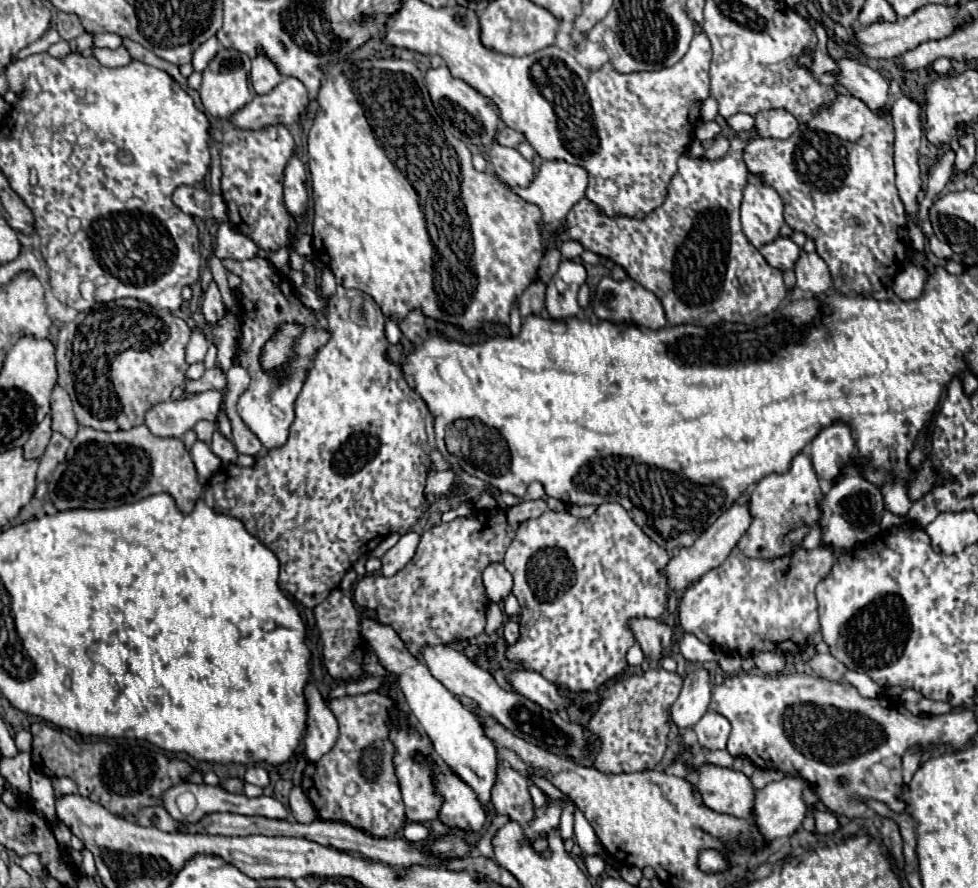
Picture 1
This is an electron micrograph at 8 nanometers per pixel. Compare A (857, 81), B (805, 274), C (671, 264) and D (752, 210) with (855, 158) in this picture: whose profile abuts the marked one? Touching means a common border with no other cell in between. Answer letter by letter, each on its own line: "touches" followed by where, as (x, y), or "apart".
A: touches (865, 102)
B: touches (826, 266)
C: touches (742, 158)
D: touches (774, 190)

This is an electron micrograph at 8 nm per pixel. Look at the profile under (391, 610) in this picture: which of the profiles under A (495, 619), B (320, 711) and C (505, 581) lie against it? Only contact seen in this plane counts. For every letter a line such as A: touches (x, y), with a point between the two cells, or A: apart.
A: touches (485, 615)
B: apart
C: touches (482, 579)

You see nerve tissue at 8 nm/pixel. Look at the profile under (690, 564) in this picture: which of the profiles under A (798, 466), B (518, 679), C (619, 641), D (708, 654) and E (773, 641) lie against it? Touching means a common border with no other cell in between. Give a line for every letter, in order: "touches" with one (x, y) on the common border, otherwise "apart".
A: touches (750, 514)
B: apart
C: touches (666, 575)
D: apart
E: touches (711, 568)

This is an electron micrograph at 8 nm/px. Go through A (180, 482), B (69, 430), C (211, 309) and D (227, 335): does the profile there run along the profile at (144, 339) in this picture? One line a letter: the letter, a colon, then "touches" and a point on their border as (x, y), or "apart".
A: touches (129, 428)
B: touches (71, 402)
C: apart
D: apart

